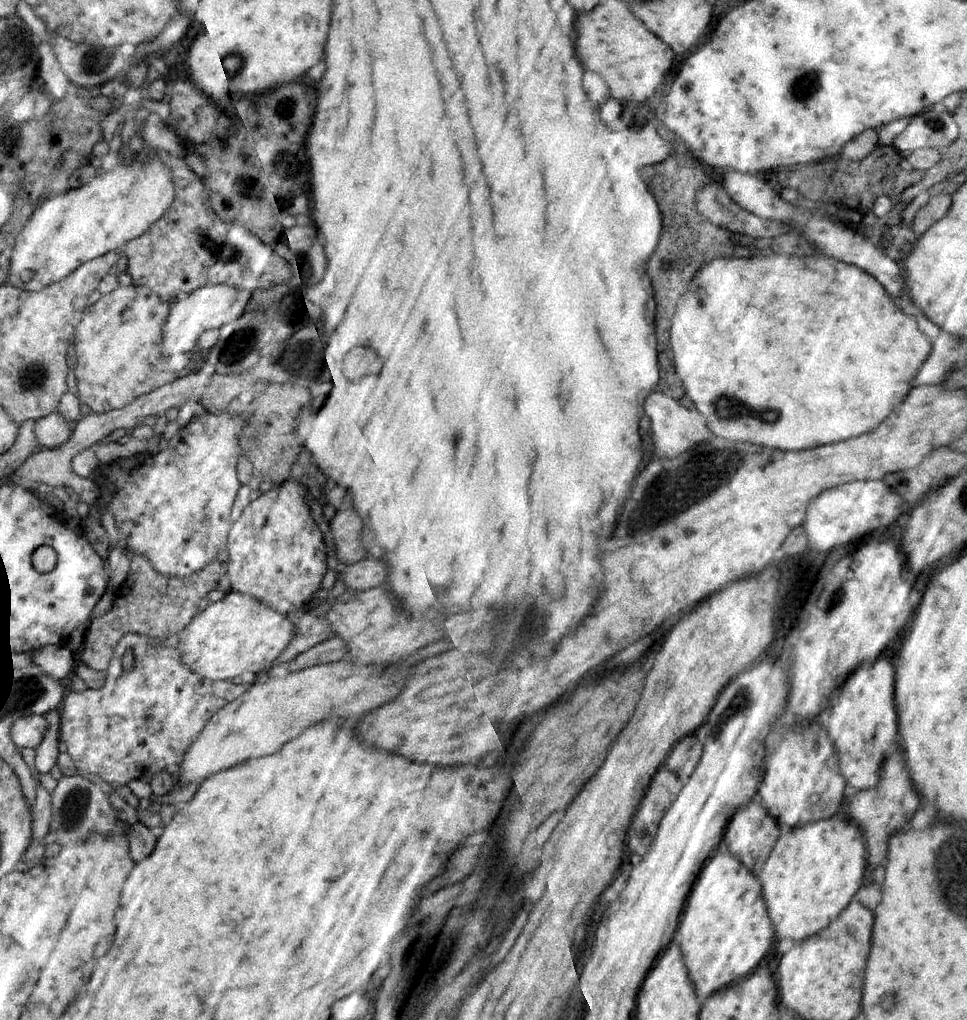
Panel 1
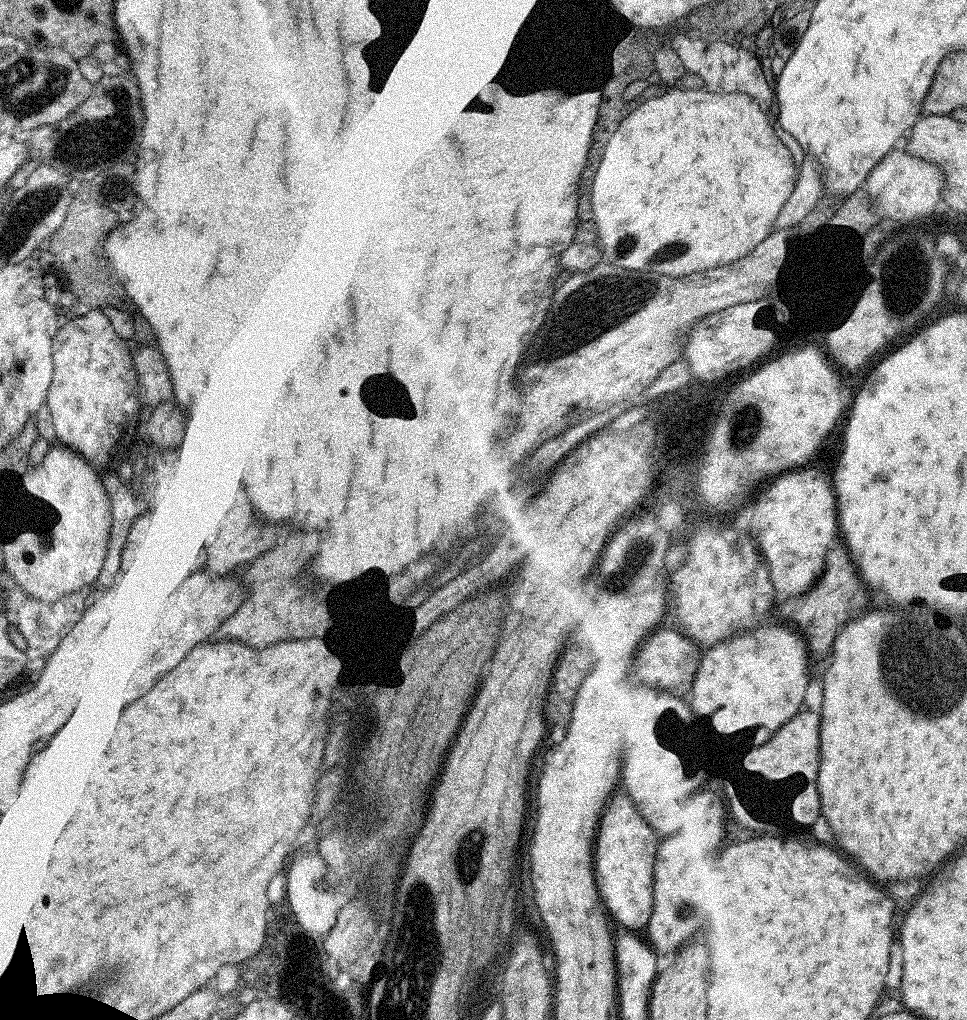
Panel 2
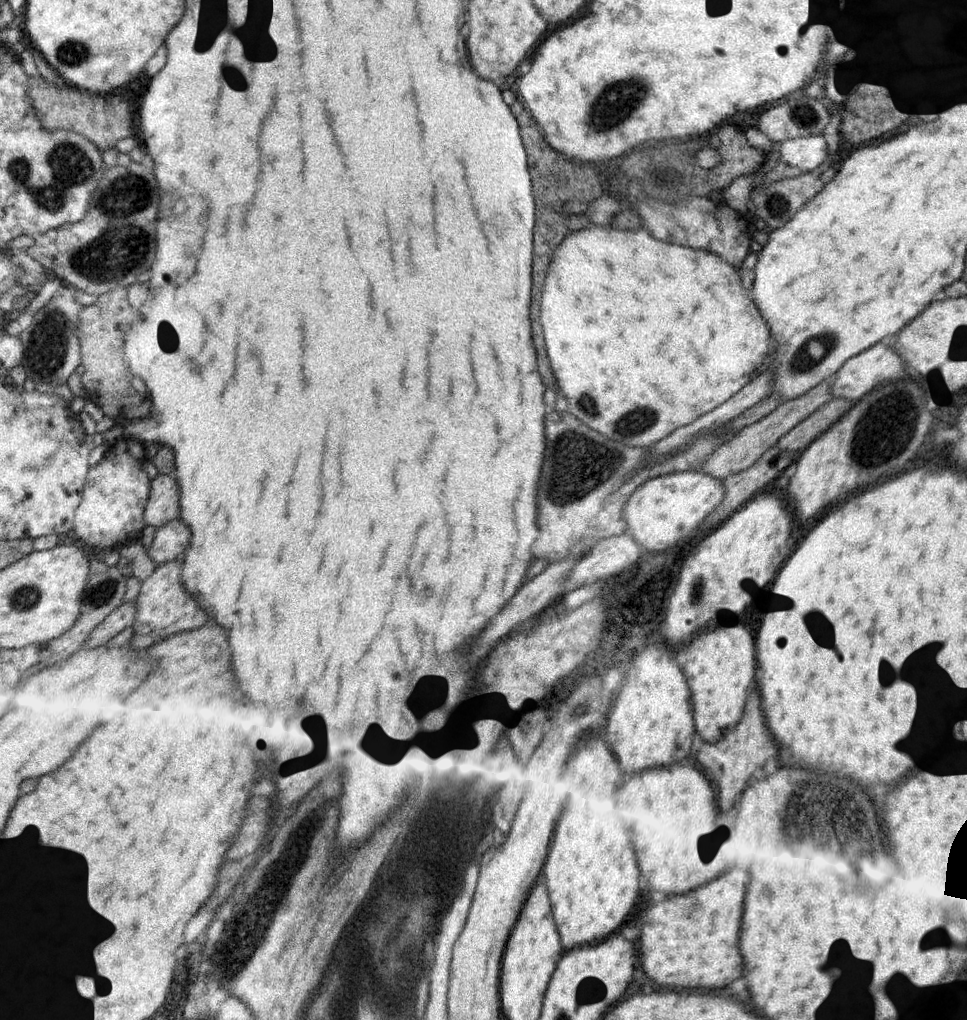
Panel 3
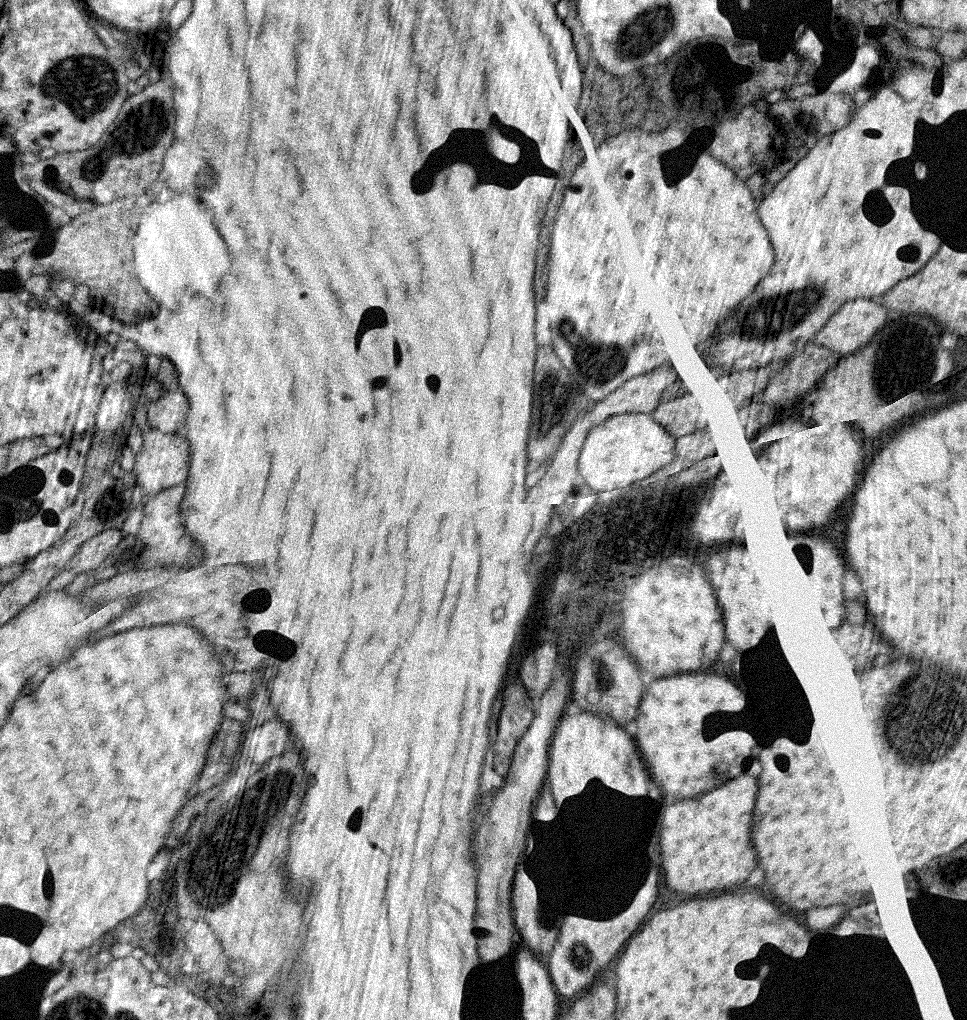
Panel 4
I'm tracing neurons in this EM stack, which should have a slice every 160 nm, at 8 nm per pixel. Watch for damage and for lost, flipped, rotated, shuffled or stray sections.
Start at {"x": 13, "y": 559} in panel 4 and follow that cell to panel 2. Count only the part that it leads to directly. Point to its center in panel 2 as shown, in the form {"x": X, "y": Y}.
{"x": 61, "y": 532}

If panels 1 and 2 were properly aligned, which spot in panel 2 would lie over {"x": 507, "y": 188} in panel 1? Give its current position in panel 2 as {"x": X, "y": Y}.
{"x": 314, "y": 34}

